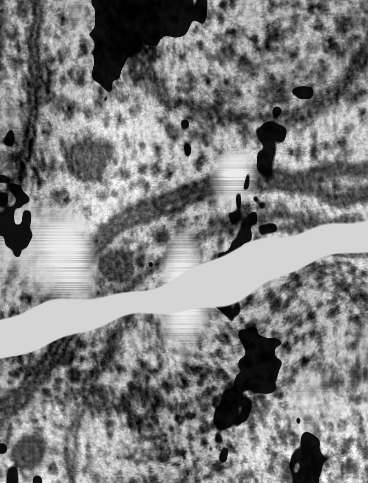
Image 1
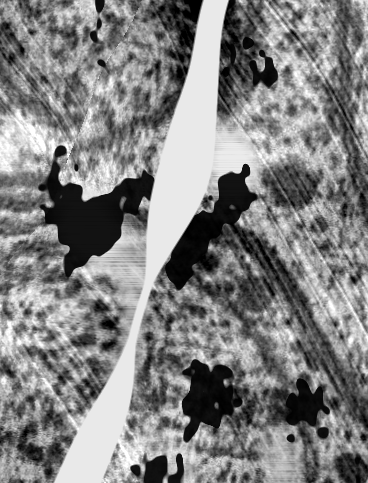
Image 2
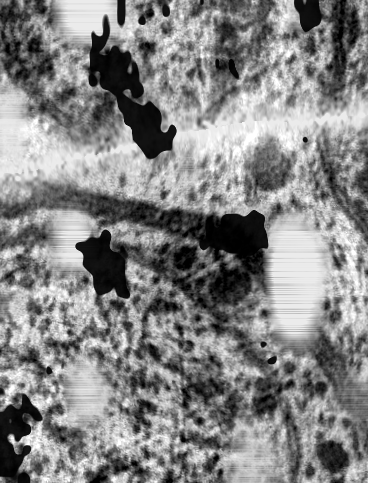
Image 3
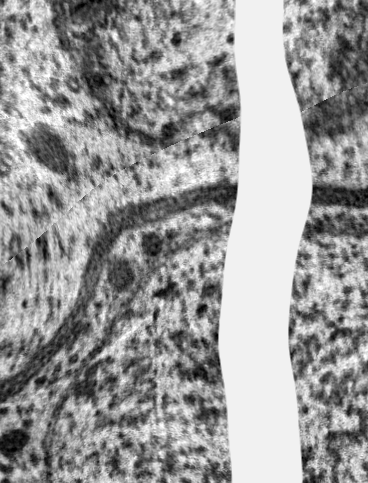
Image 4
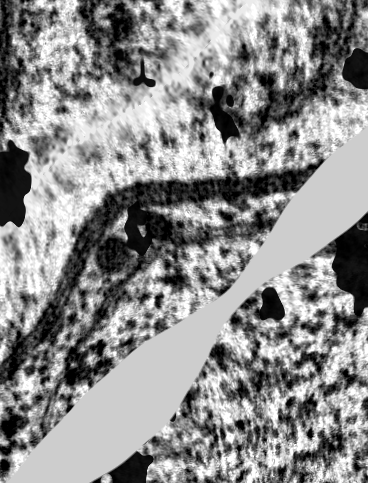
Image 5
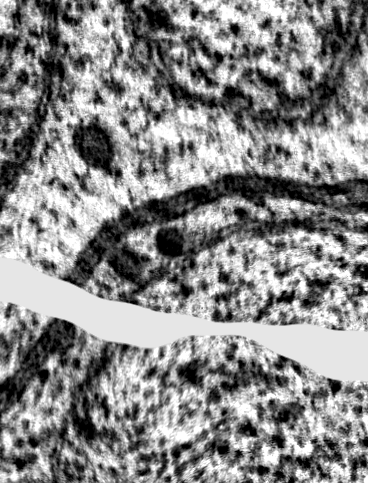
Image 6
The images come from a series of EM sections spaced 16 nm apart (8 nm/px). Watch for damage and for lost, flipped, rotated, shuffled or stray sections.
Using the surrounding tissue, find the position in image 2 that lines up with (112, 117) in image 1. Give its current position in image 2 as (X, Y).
(259, 144)

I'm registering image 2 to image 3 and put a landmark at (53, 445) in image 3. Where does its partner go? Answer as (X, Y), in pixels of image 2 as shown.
(28, 467)

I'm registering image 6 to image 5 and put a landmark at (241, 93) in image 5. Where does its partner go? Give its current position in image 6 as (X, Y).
(247, 91)

